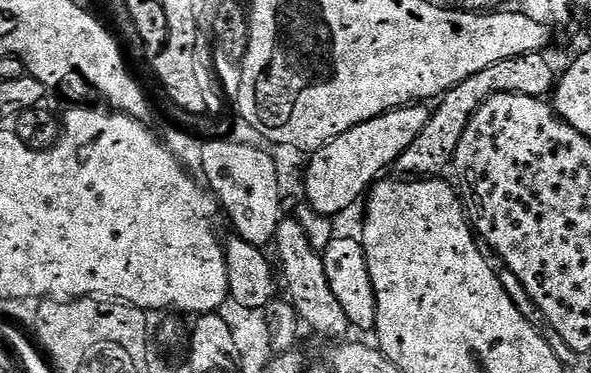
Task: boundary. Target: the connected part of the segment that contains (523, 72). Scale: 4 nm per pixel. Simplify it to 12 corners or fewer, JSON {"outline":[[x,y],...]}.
{"outline":[[544,53],[504,59],[440,97],[397,159],[400,175],[452,167],[467,122],[495,93],[548,97]]}

